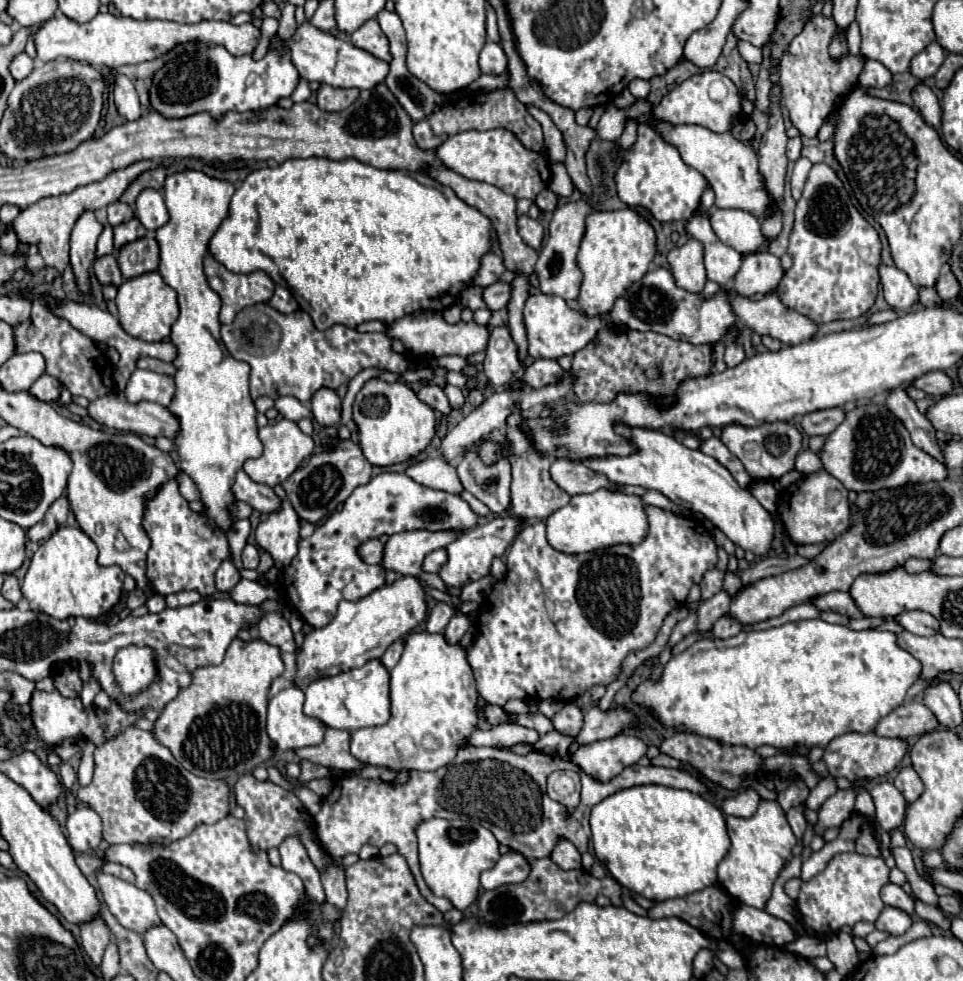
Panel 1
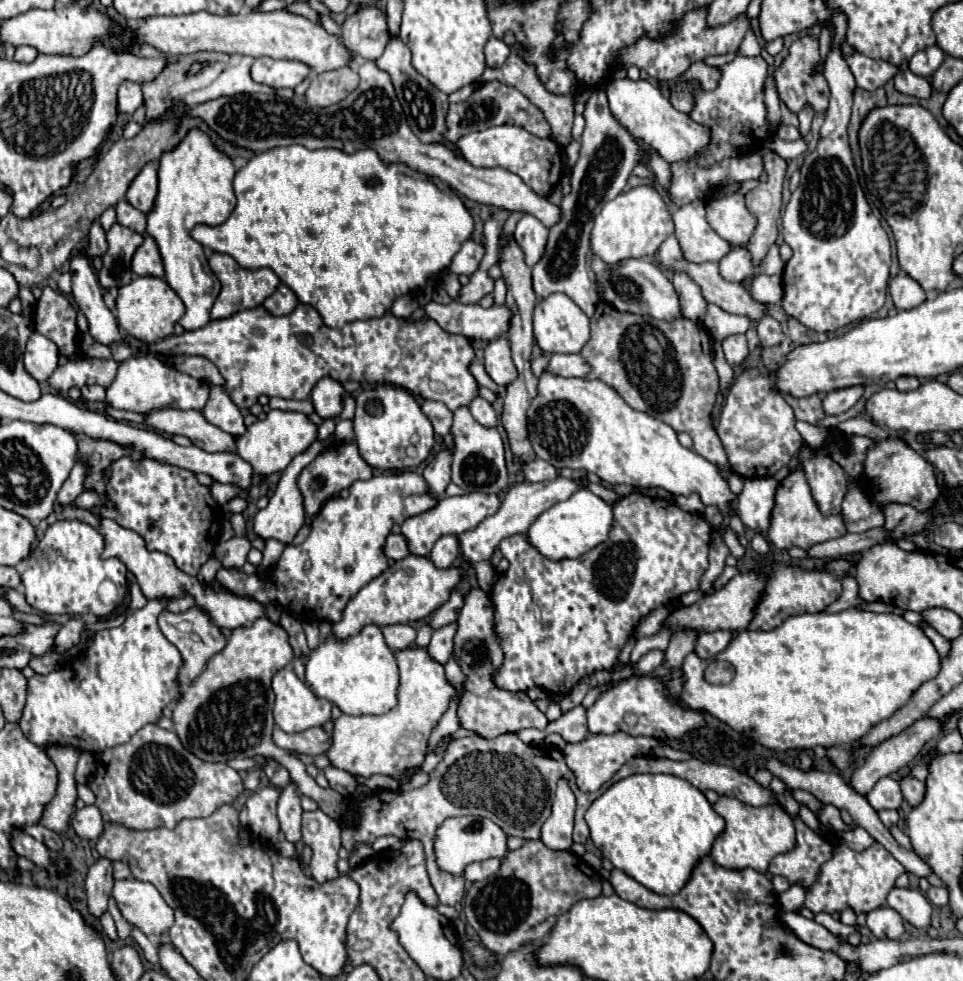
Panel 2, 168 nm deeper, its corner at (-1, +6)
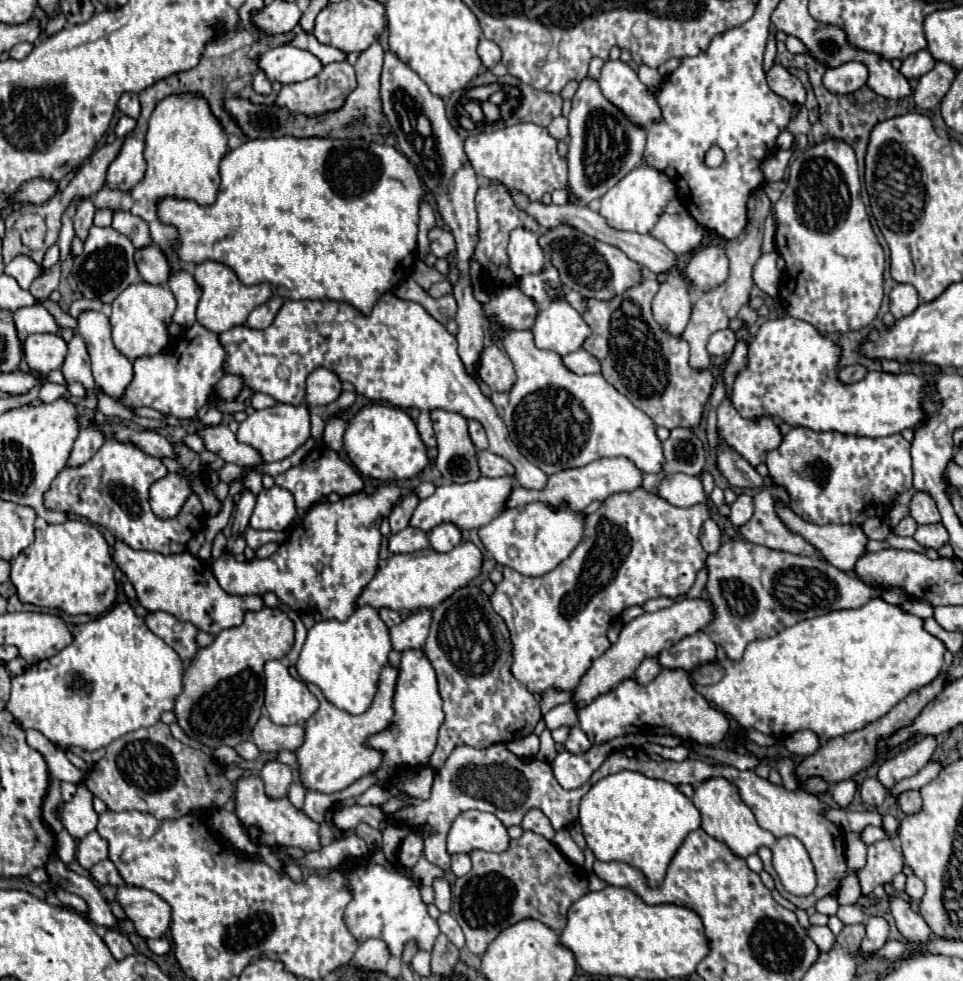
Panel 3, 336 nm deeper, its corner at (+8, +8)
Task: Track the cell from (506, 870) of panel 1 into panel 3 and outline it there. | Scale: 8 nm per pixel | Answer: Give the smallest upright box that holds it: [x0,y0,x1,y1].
[451,854,471,876]

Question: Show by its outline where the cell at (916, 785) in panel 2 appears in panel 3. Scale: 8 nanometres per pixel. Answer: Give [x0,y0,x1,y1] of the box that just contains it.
[899,790,921,814]

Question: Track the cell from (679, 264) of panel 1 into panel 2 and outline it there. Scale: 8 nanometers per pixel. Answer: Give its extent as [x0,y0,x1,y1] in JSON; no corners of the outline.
[672,272,706,324]

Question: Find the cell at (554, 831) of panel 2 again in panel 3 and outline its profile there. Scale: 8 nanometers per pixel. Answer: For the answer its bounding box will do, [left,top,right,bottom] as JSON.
[521,810,555,840]

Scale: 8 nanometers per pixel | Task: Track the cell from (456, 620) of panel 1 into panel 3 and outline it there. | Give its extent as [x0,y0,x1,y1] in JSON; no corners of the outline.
[367,650,443,786]

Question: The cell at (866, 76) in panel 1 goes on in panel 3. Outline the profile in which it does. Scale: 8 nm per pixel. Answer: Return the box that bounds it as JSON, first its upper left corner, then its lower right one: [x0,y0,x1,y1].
[823,62,867,94]

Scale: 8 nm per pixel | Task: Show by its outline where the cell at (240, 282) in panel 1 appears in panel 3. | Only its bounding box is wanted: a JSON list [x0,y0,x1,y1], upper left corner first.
[193,260,273,334]

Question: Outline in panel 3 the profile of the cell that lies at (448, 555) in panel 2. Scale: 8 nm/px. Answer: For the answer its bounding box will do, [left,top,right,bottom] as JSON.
[429,524,463,552]

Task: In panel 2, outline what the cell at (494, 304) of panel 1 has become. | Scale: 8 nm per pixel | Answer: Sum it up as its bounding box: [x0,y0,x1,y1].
[460,270,494,304]

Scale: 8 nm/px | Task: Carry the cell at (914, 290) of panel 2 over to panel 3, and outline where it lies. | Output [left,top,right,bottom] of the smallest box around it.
[889,284,919,320]

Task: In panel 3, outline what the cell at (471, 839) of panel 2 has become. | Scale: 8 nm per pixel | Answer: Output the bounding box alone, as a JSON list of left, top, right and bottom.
[447,810,509,852]

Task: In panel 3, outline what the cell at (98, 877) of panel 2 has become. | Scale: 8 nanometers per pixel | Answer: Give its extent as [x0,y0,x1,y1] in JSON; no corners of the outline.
[77,830,107,868]

